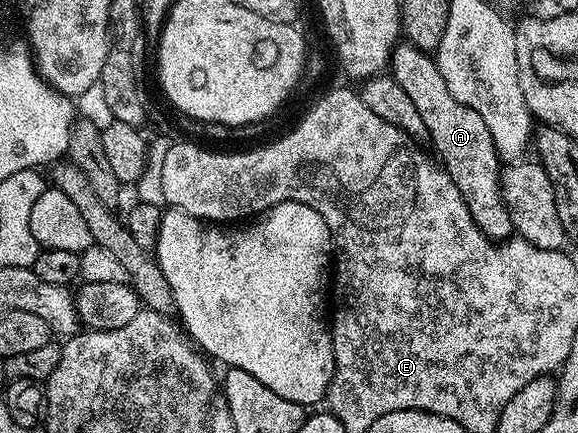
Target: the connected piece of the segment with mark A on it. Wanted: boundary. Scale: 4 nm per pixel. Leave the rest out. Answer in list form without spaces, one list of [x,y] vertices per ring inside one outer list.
[[[400,41],[392,47],[389,74],[392,79],[397,81],[397,85],[401,85],[401,89],[405,89],[405,93],[413,100],[413,105],[417,108],[421,121],[425,121],[426,138],[431,139],[432,145],[435,146],[434,154],[437,156],[438,162],[443,170],[449,173],[453,185],[457,185],[457,189],[469,209],[469,217],[473,217],[477,229],[481,229],[481,233],[485,233],[485,237],[492,241],[512,238],[515,226],[509,217],[509,209],[505,205],[499,188],[501,160],[493,145],[489,125],[485,125],[485,121],[481,121],[481,113],[473,113],[473,109],[469,109],[469,105],[461,105],[461,101],[457,101],[457,97],[453,97],[453,93],[449,93],[449,85],[445,81],[445,77],[441,77],[438,62],[428,52],[417,49],[412,43]]]

